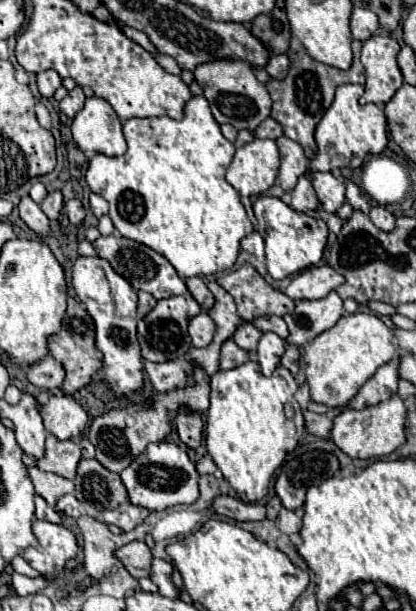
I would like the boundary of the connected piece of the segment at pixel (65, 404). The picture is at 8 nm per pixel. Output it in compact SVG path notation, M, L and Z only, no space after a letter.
M64 393L50 395L50 401L42 407L40 415L46 431L50 431L60 441L78 439L88 425L86 411Z

